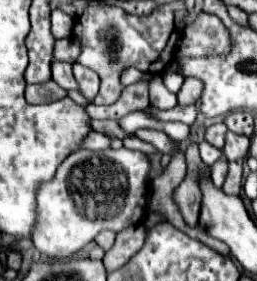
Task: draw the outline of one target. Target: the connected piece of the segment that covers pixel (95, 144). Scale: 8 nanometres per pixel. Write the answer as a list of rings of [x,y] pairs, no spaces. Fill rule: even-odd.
[[[90,134],[90,136],[88,136],[86,140],[84,140],[82,148],[90,148],[90,150],[100,150],[100,148],[110,148],[110,142],[108,142],[108,138],[106,138],[104,134]]]

